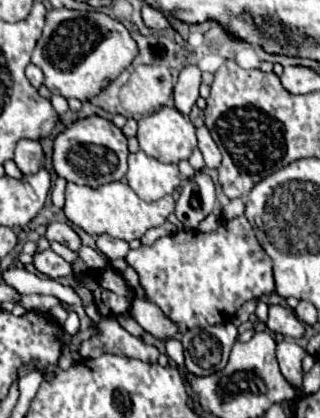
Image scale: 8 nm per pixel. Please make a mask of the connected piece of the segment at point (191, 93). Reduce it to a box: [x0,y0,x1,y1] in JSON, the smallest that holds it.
[174,66,202,114]

